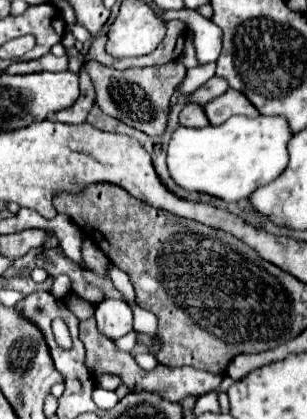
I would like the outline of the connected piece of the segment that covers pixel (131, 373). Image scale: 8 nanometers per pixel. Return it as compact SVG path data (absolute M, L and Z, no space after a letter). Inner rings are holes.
M95 318L83 320L79 322L79 338L85 344L87 350L87 368L93 374L115 374L121 378L121 382L131 390L131 392L139 392L139 390L149 390L165 400L177 402L183 396L191 394L191 396L201 396L207 394L211 390L215 390L221 382L221 376L217 374L209 374L203 370L195 370L195 368L167 368L167 366L157 366L155 370L143 370L129 352L121 352L117 350L117 346L113 344L113 340L105 338L103 334L99 334L97 326L95 326Z

